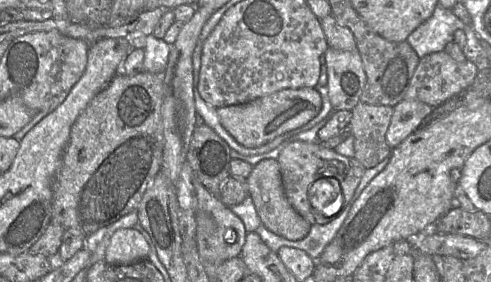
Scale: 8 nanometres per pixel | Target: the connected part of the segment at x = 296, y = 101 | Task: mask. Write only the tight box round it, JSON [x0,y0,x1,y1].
[217,88,322,148]

